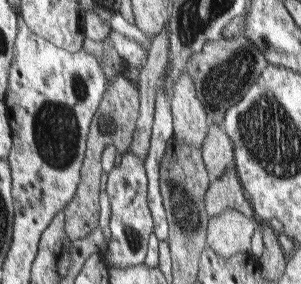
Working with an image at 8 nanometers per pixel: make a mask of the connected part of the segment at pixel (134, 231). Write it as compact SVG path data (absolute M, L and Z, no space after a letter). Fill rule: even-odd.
M128 151L120 154L115 167L104 175L103 190L109 196L109 238L107 255L104 257L108 268L136 266L145 261L149 236L154 232L150 207L147 203L147 174L144 161Z

